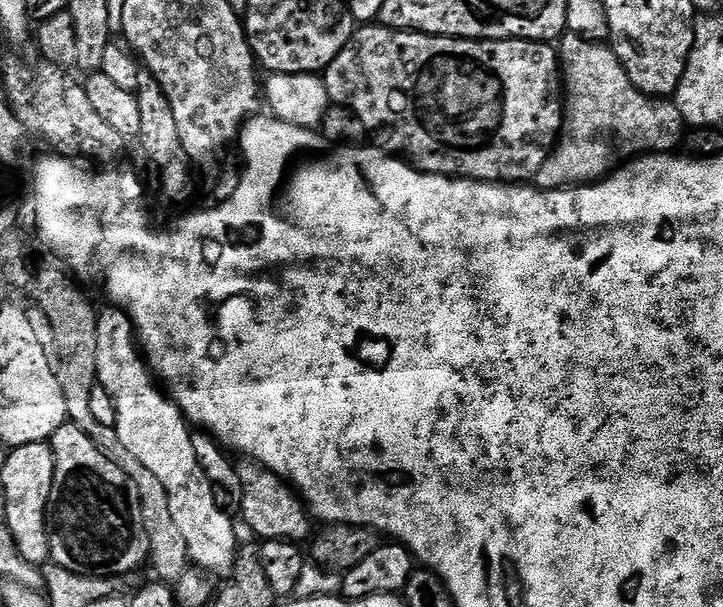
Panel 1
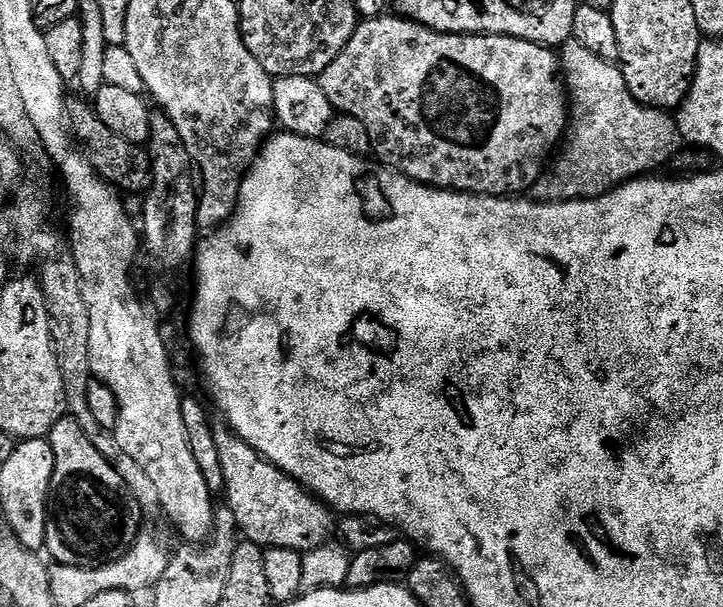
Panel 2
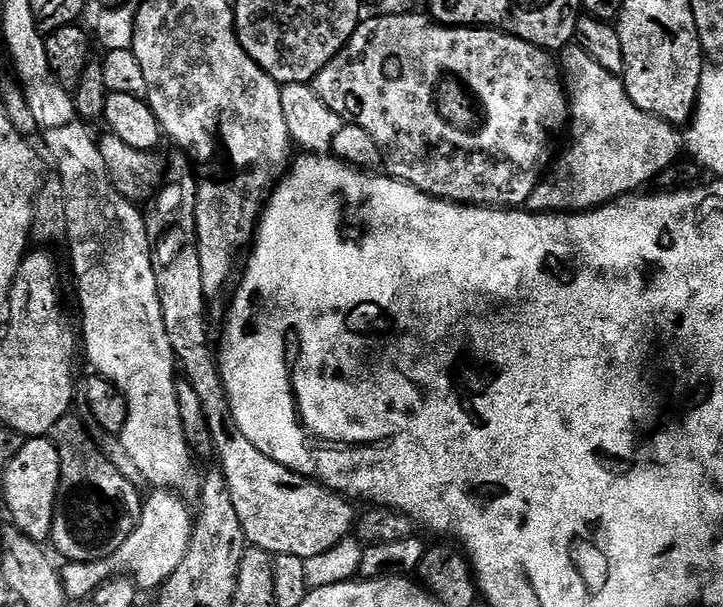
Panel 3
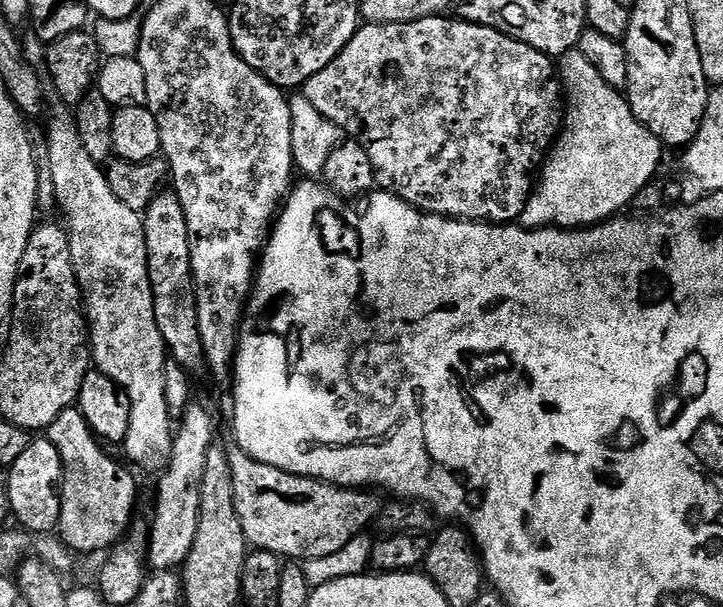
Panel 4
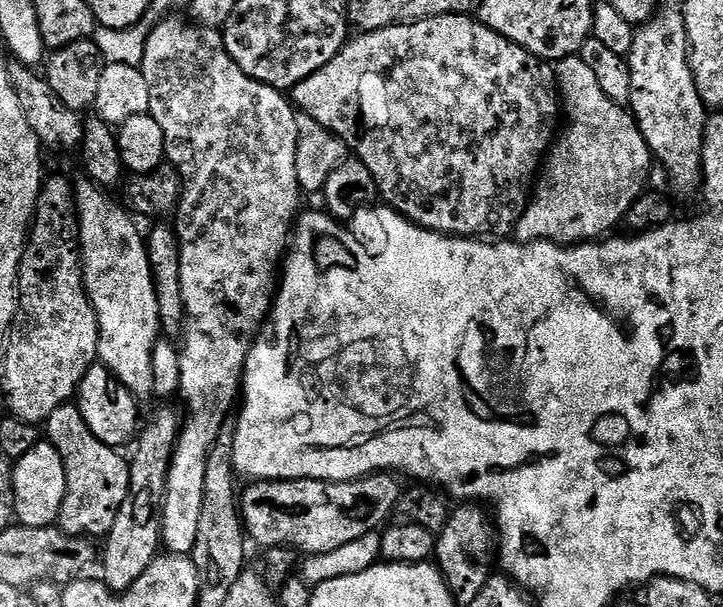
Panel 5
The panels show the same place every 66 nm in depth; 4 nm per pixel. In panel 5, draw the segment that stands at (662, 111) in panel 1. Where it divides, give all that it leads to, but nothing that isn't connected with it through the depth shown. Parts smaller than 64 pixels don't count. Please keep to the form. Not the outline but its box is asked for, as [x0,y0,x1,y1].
[514,55,654,246]

